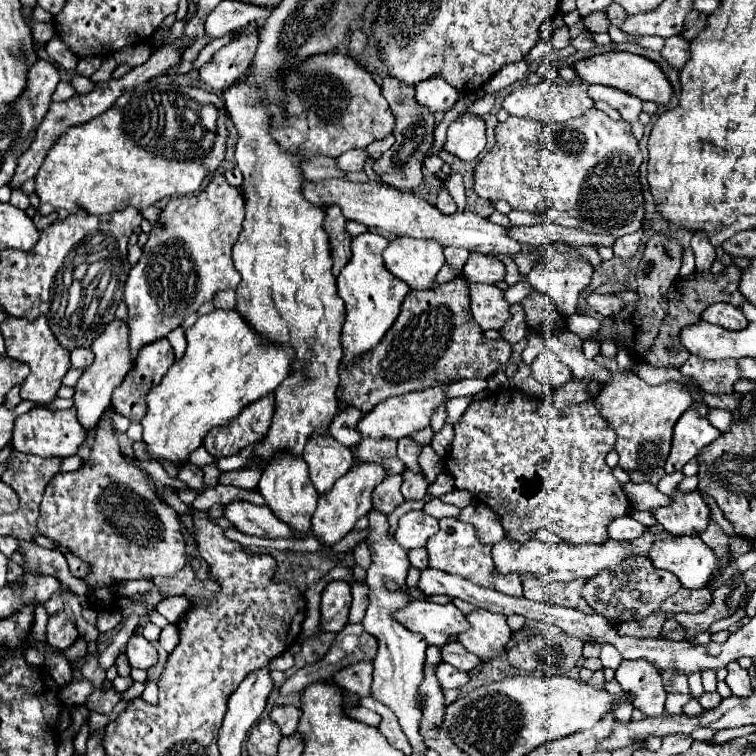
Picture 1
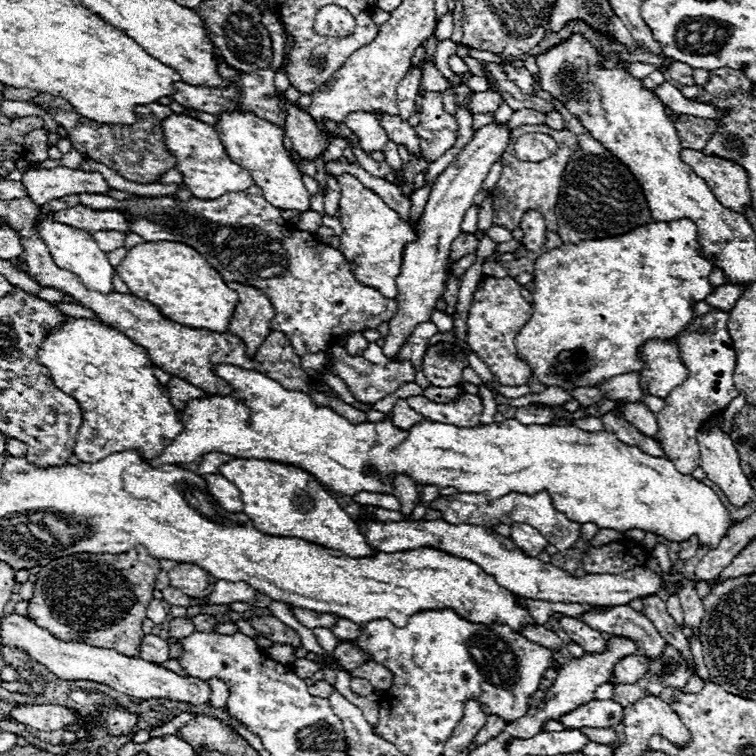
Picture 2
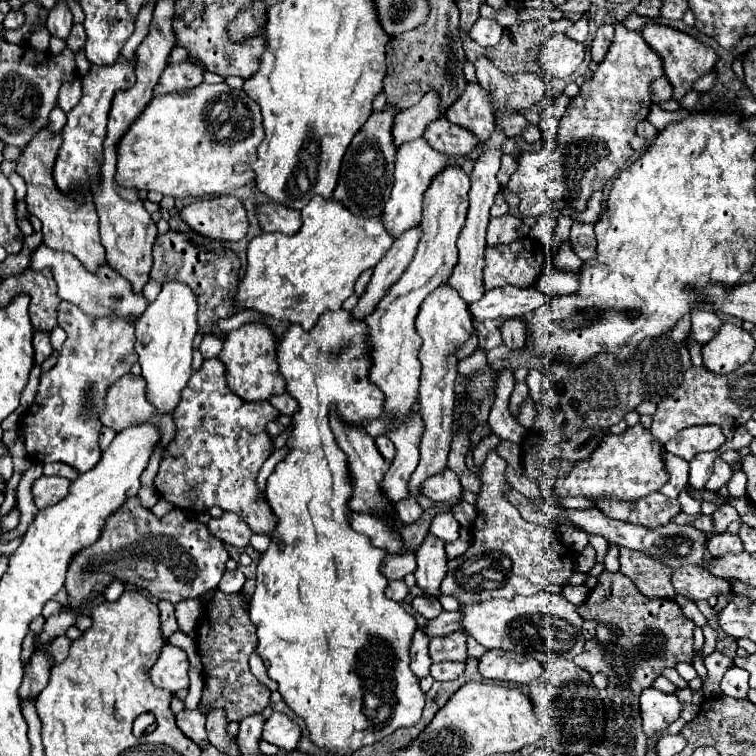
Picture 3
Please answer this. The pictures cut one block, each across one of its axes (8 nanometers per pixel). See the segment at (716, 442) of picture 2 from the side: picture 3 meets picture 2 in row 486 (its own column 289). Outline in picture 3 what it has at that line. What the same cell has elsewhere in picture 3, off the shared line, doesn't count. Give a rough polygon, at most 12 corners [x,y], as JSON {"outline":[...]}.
{"outline":[[274,712],[262,730],[262,740],[292,752],[300,726]]}

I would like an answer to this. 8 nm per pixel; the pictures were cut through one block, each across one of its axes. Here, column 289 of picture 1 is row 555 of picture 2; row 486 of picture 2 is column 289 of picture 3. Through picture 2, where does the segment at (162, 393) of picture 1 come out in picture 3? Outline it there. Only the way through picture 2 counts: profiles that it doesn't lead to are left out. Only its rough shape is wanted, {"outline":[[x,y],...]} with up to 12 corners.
{"outline":[[314,196],[248,246],[236,310],[312,330],[392,238]]}

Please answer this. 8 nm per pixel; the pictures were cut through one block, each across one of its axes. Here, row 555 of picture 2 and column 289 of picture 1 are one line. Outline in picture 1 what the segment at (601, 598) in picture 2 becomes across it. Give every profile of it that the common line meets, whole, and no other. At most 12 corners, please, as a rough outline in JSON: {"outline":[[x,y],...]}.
{"outline":[[276,452],[258,482],[296,536],[310,530],[318,490],[302,456]]}

